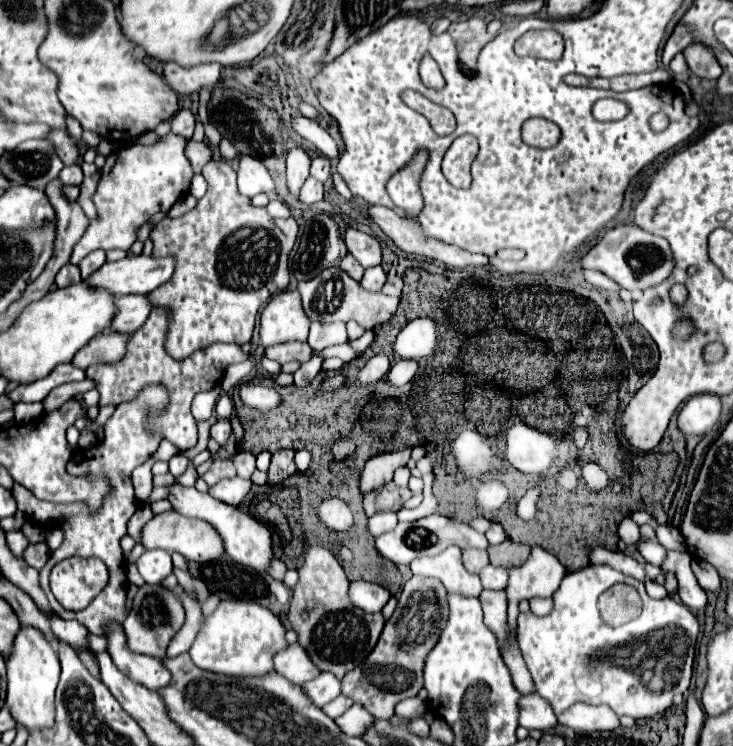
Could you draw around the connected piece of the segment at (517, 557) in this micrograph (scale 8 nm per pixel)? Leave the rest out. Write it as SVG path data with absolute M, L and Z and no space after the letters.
M510 540L500 544L500 546L490 546L488 548L490 562L500 564L500 566L520 566L528 558L528 552L524 550L524 544L512 544Z

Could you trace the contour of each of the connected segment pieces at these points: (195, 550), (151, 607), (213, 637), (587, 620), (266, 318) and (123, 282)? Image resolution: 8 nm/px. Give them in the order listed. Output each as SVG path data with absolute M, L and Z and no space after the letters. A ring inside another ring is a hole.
M164 512L154 516L144 528L142 528L142 536L140 536L140 544L146 550L166 550L166 552L178 552L182 554L186 560L194 560L194 562L208 562L208 560L216 560L224 554L222 548L222 540L216 534L216 530L206 524L204 520L194 520L194 518L186 518L178 512Z
M162 584L140 586L140 590L134 596L132 610L124 620L124 632L128 636L128 648L136 654L164 658L170 640L184 626L184 616L186 616L186 612L184 612L184 606L180 602L180 596L176 592L164 588Z
M222 600L210 616L202 618L202 626L188 654L202 670L228 676L262 676L272 670L272 656L288 646L284 632L282 622L268 608L244 600Z
M590 564L582 570L566 574L560 588L554 594L552 614L544 618L534 616L532 612L518 616L520 650L532 674L536 694L550 702L556 716L568 710L574 702L608 704L618 716L632 716L632 718L648 718L656 716L658 712L664 712L666 708L672 706L674 694L684 694L690 686L698 634L700 634L700 622L682 602L669 595L664 600L654 600L646 594L644 582L626 576L616 568L608 568L606 564L602 566ZM616 582L624 582L638 588L638 593L644 602L644 614L634 622L622 624L620 628L610 628L600 618L598 596Z
M298 292L278 294L260 314L260 342L270 348L280 342L306 342L310 320L302 310Z
M138 254L138 256L126 256L124 260L116 260L116 262L106 262L86 282L90 286L96 286L96 288L102 286L110 294L114 294L114 296L122 296L122 294L150 294L154 288L158 288L158 286L162 286L164 282L170 280L170 276L174 274L174 268L176 268L174 256L160 256L160 258L156 258L154 254L150 254L150 256Z

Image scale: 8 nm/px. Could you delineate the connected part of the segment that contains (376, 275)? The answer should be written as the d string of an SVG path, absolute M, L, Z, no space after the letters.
M374 266L374 268L370 268L370 270L364 272L360 284L362 284L362 288L366 288L368 292L380 292L382 286L384 286L384 282L386 282L386 274L384 274L382 266Z

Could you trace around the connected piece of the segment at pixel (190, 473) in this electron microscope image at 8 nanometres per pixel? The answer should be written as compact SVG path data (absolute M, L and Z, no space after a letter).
M190 462L188 470L176 480L176 484L180 484L180 486L194 486L196 480L198 480L198 472L196 472L196 466Z

